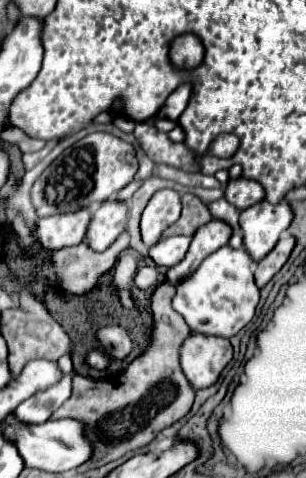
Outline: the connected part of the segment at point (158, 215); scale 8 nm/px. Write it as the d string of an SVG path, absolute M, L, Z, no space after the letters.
M173 189L157 191L147 203L141 217L141 233L147 247L157 243L157 237L179 219L181 195Z

